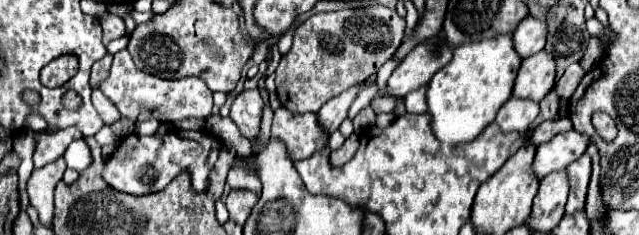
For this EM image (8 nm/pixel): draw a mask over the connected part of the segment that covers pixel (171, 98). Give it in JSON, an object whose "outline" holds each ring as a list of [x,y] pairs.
{"outline":[[[123,49],[113,57],[110,74],[99,86],[103,95],[119,109],[119,113],[131,121],[157,119],[159,123],[179,121],[185,117],[209,119],[213,107],[213,93],[209,87],[197,77],[185,77],[179,81],[167,81],[139,70],[132,57]]]}

